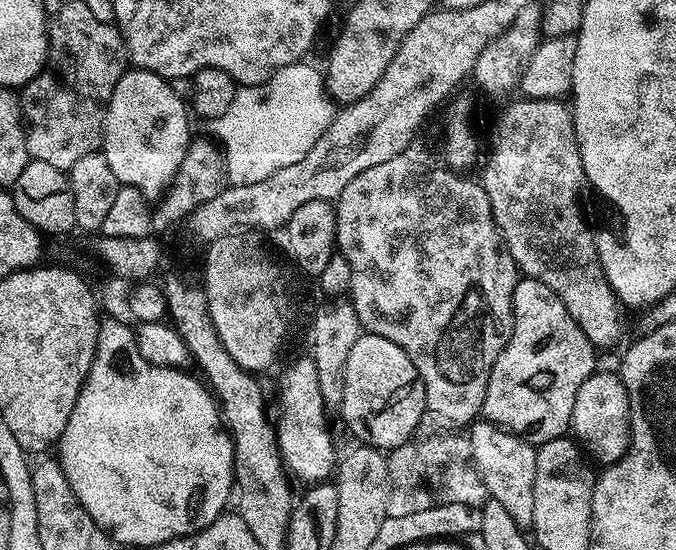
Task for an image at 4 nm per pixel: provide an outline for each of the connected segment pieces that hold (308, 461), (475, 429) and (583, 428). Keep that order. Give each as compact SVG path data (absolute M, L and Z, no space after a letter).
M303 358L294 365L284 380L284 421L278 424L279 450L283 459L293 464L308 482L324 482L333 475L338 464L338 454L332 446L324 422L326 409L318 390L318 370L310 358Z
M476 422L471 425L472 459L476 462L476 473L482 478L491 499L502 502L510 518L520 528L531 529L534 518L534 466L536 465L536 448L507 432L496 424Z
M597 370L590 378L586 378L586 382L582 382L578 398L574 398L574 414L570 428L573 433L576 431L575 439L597 465L616 464L624 457L628 449L628 439L632 436L630 406L626 386L615 371Z

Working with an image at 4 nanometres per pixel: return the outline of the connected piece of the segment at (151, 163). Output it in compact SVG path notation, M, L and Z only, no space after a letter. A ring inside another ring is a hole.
M125 71L110 94L104 115L102 151L114 178L122 186L139 189L150 202L159 200L174 178L190 139L185 97L183 100L172 88L169 81L153 72Z

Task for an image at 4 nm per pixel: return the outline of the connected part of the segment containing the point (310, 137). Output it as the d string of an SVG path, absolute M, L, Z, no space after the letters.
M297 62L279 68L266 82L237 87L234 102L214 122L215 139L222 145L224 164L228 175L232 178L250 178L254 182L262 182L262 178L270 178L278 170L286 166L294 166L294 162L302 162L306 154L322 138L322 134L330 126L334 115L334 100L330 95L325 77L308 62Z

